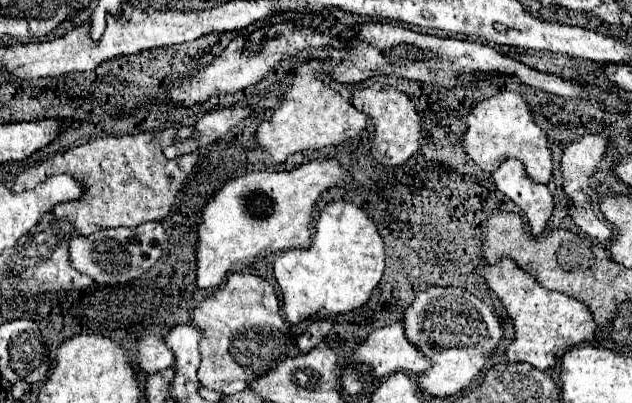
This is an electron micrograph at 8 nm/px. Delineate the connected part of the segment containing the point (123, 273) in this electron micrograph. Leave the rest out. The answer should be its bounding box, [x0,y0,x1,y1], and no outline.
[70,222,166,284]

